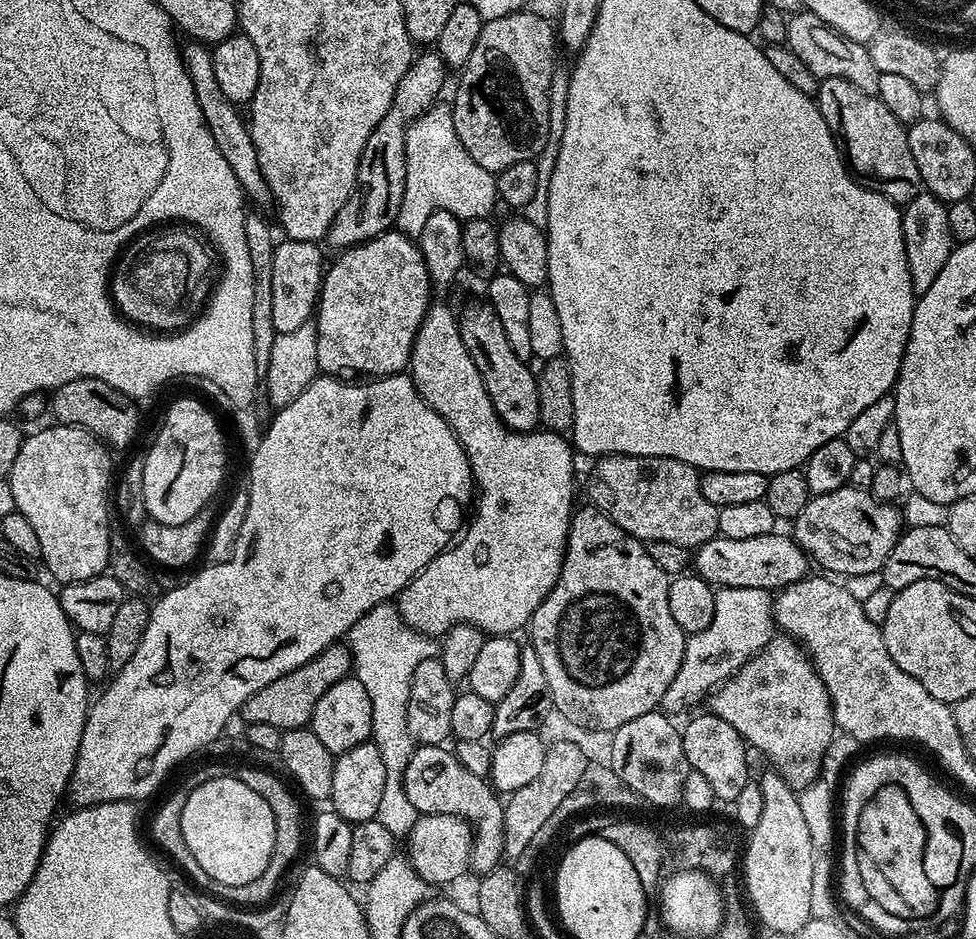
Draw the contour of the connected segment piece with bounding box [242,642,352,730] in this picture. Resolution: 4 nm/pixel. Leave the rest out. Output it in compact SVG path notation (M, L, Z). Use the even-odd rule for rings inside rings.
M343 643L331 644L322 654L310 658L298 670L290 670L290 674L282 674L282 678L274 678L270 686L262 686L258 694L254 694L242 709L242 716L248 724L265 724L281 730L303 728L314 714L314 706L318 706L318 698L334 686L334 682L344 680L352 672L352 653Z

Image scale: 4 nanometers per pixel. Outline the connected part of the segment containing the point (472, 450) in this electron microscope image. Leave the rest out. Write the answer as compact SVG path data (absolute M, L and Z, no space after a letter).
M439 302L433 303L431 307L428 309L428 313L424 316L424 321L422 322L422 326L418 330L418 334L414 338L414 346L412 347L412 362L410 365L410 375L412 377L412 381L414 382L414 386L418 390L418 394L421 396L423 400L425 400L430 407L441 418L444 419L446 423L450 426L450 430L455 434L458 438L458 442L462 446L462 450L466 454L466 458L468 459L468 465L470 466L470 470L472 471L472 478L474 481L474 488L475 491L478 493L478 499L475 501L474 504L474 512L476 508L476 517L471 520L470 523L467 525L466 531L453 543L451 546L444 549L444 551L439 552L437 556L434 557L426 567L424 567L416 576L412 579L411 582L407 584L406 587L400 592L398 597L398 607L400 609L400 613L402 614L402 618L406 623L411 626L414 630L418 630L422 634L426 634L427 636L435 636L437 638L443 637L447 632L450 631L451 628L455 624L470 624L474 628L480 629L481 632L485 634L491 634L494 636L506 636L509 634L516 634L516 631L519 630L520 627L527 625L529 621L532 619L532 615L534 614L534 610L538 610L538 606L542 601L546 598L546 594L550 594L550 590L556 585L558 582L558 578L560 577L560 571L562 570L562 562L564 561L564 551L566 550L566 546L568 545L568 527L570 526L570 522L572 521L572 513L574 511L574 503L572 504L572 456L574 457L574 448L571 443L561 433L558 432L550 432L547 430L533 430L530 432L515 432L514 430L510 430L506 425L504 425L501 420L498 418L498 414L494 410L494 402L490 402L490 394L486 394L486 386L482 386L482 374L478 374L478 366L474 366L474 358L470 358L470 354L466 350L466 342L462 342L462 334L460 333L460 321L458 319L457 313L455 311L451 312L450 309L447 308L444 304L439 304Z

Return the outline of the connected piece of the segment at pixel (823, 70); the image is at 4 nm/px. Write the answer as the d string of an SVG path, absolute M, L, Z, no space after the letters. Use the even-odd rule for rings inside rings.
M801 10L788 16L786 47L794 50L794 54L798 54L802 62L806 62L810 74L814 74L820 80L846 78L846 82L854 82L858 90L866 90L873 94L878 90L878 78L881 72L878 66L874 66L874 58L870 58L867 47L841 36L812 12Z

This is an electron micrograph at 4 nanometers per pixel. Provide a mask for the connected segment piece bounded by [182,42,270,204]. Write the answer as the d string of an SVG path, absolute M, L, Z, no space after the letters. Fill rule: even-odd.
M188 42L188 45L183 45L182 55L186 70L190 74L190 82L194 82L194 98L198 98L198 110L202 110L204 125L210 130L222 158L226 158L226 166L234 170L234 178L238 178L240 189L251 203L252 200L256 204L269 203L268 183L258 166L258 150L252 141L245 117L240 117L241 109L232 104L226 94L222 94L222 86L214 74L212 48L203 42Z

